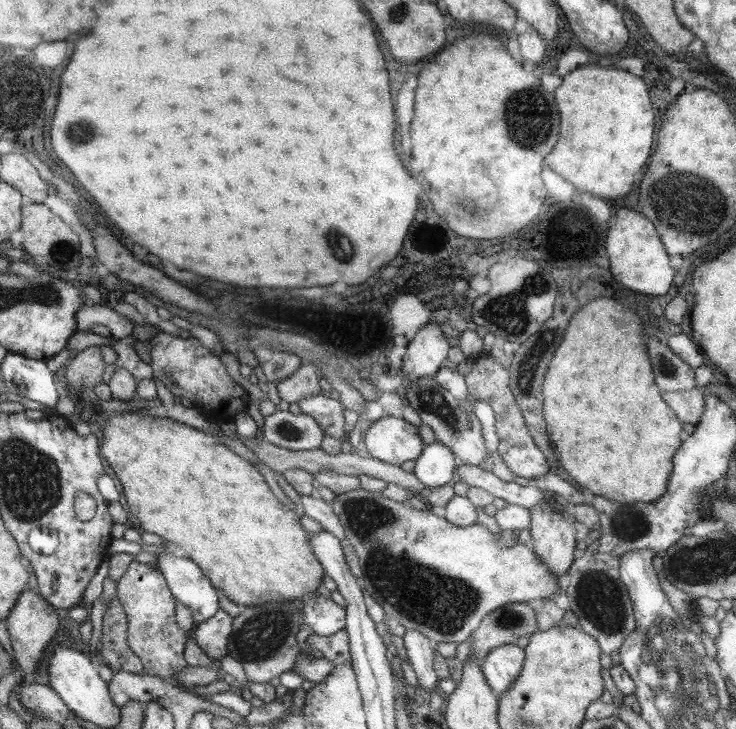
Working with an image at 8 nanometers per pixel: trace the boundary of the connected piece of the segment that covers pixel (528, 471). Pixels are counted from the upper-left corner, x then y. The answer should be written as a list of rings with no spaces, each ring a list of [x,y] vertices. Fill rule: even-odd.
[[[482,351],[476,357],[471,358],[474,361],[474,367],[466,374],[465,381],[469,393],[478,401],[482,401],[494,411],[496,417],[496,435],[498,435],[498,451],[504,463],[516,475],[516,477],[531,479],[542,478],[550,471],[549,463],[535,445],[534,439],[530,436],[530,431],[526,428],[526,422],[522,418],[522,411],[508,386],[508,370],[505,366],[500,366],[496,360],[496,374],[492,374],[490,366],[490,354]]]

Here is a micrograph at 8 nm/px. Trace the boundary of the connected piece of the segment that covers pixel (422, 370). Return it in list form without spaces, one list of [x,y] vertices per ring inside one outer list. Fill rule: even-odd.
[[[428,324],[428,328],[421,328],[409,341],[401,370],[410,375],[410,379],[435,375],[443,366],[450,348],[440,324]]]

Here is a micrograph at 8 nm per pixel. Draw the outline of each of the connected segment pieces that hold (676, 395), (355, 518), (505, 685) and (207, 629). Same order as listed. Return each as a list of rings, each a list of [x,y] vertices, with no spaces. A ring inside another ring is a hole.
[[[696,386],[687,391],[665,392],[663,398],[675,410],[680,420],[694,425],[700,423],[705,409],[705,395],[700,387]]]
[[[363,489],[336,495],[330,506],[345,529],[345,538],[359,557],[364,575],[360,584],[384,609],[392,624],[418,630],[428,636],[434,646],[438,642],[464,642],[492,611],[508,604],[550,599],[560,593],[560,586],[565,583],[548,570],[532,546],[517,542],[513,547],[506,547],[484,525],[475,523],[461,528],[434,516],[430,509],[408,508],[404,503],[384,498],[381,492]]]
[[[506,644],[494,648],[483,658],[481,670],[486,682],[500,697],[520,676],[526,653],[516,644]]]
[[[220,608],[218,612],[212,618],[205,620],[203,623],[196,623],[193,626],[194,633],[190,635],[190,638],[194,636],[196,644],[206,652],[209,658],[222,658],[222,656],[228,655],[228,640],[231,636],[231,632],[234,630],[234,616],[230,616],[226,610]]]

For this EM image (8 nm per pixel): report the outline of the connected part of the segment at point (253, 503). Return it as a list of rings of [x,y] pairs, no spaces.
[[[135,409],[110,417],[97,431],[101,434],[103,456],[124,487],[128,513],[140,531],[156,534],[165,542],[180,546],[218,592],[231,602],[242,607],[300,602],[302,596],[312,594],[320,586],[324,570],[308,546],[300,516],[276,500],[262,474],[258,474],[252,464],[230,452],[222,443],[218,444],[212,434],[160,417],[160,412],[147,415]]]

